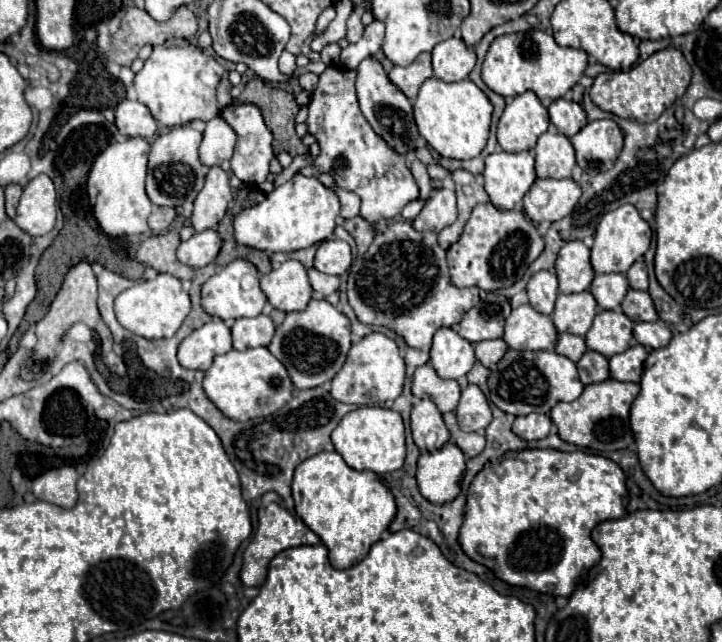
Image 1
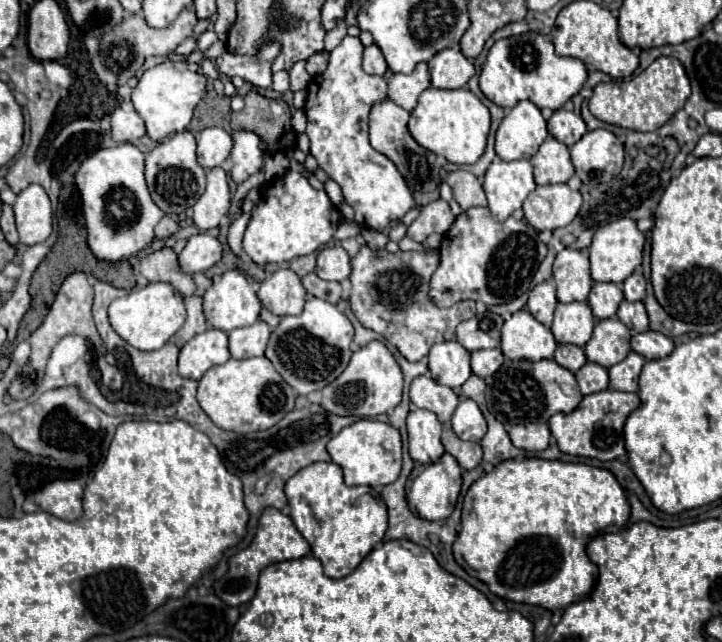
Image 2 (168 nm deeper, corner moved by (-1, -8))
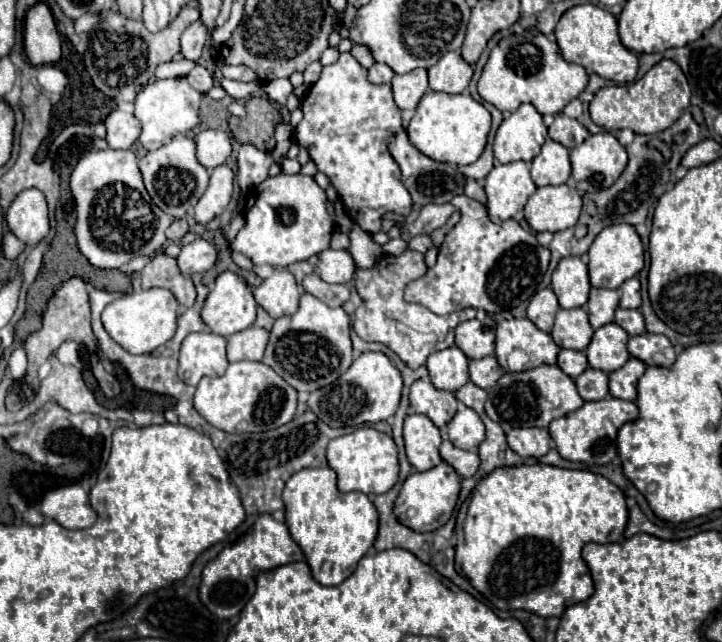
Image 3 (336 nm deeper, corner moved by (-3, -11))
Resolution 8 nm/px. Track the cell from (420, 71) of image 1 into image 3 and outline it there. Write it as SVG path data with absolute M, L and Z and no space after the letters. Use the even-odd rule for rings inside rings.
M416 68L408 74L394 76L392 80L394 102L400 110L414 110L420 98L430 90L428 88L428 72L424 68Z

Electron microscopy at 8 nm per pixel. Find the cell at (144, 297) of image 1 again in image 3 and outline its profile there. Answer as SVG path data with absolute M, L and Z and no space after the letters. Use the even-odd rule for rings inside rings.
M150 288L126 294L108 304L102 312L102 324L106 332L132 354L150 354L158 346L166 344L176 334L178 302L166 288Z

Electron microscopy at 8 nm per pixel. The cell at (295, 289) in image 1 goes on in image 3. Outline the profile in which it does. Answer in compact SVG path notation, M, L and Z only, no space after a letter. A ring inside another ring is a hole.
M276 270L270 278L266 278L256 290L256 302L272 316L280 318L286 314L296 314L300 302L300 290L294 276L288 270Z

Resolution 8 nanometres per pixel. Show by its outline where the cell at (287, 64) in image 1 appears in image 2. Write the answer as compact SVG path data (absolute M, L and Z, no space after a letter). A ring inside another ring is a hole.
M278 71L278 73L274 73L272 79L274 79L274 83L272 83L272 89L274 89L274 91L278 91L278 93L288 91L290 83L288 83L288 73L286 73L286 71Z

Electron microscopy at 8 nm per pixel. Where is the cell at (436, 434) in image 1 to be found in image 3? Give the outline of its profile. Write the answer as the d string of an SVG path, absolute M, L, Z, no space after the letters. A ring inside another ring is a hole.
M412 414L404 420L404 442L408 462L418 470L430 470L442 462L440 458L440 432L436 424L422 414Z

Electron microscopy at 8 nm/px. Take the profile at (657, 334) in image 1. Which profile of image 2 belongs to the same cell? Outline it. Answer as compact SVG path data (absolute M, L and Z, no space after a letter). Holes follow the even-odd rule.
M644 331L644 333L634 333L632 335L632 351L640 353L646 359L662 359L668 357L674 349L674 341L658 331Z

